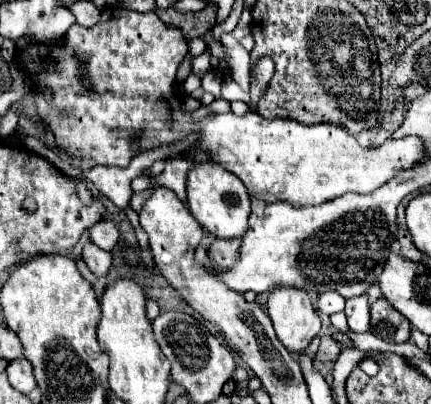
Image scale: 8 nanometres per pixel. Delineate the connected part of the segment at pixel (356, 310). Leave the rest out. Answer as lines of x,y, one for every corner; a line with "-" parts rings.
361,294
361,296
355,296
355,298
347,300
345,316
347,316
347,324
349,324
351,332
355,332
355,334
367,332
369,330
369,316
371,316
367,296

